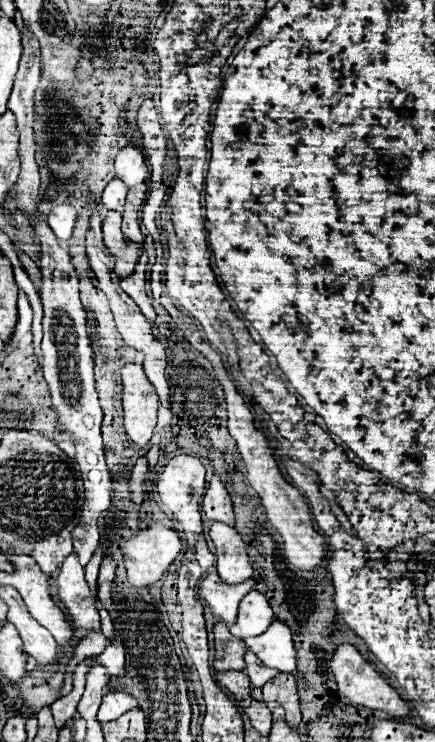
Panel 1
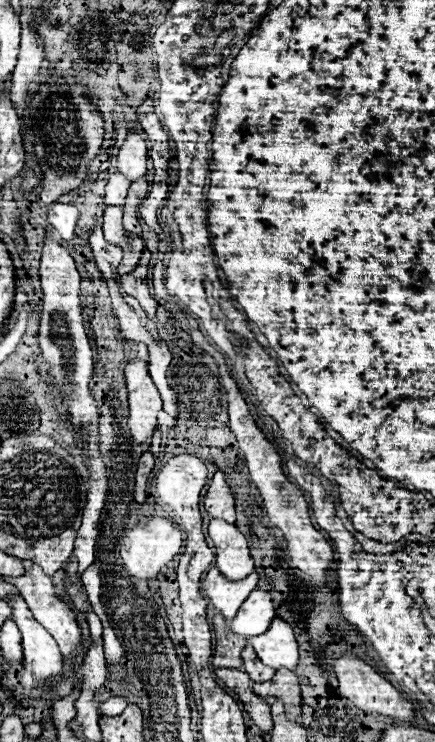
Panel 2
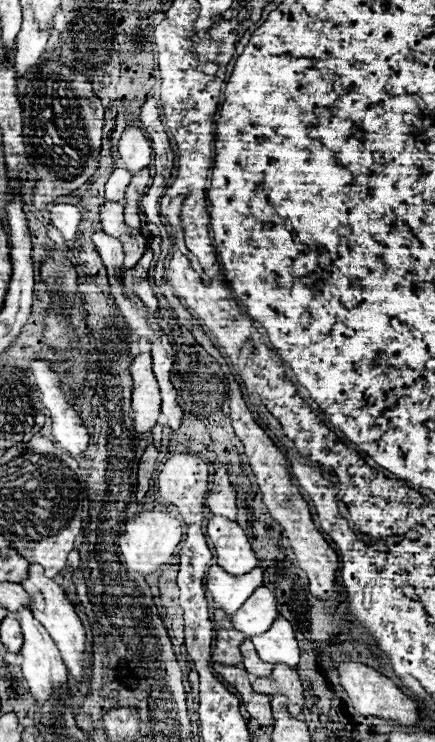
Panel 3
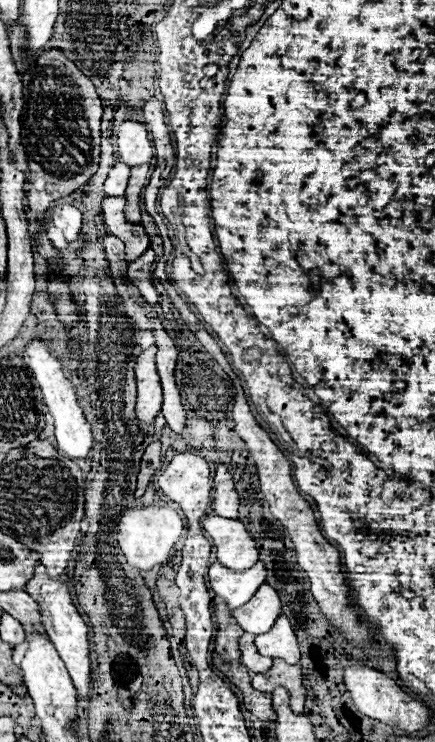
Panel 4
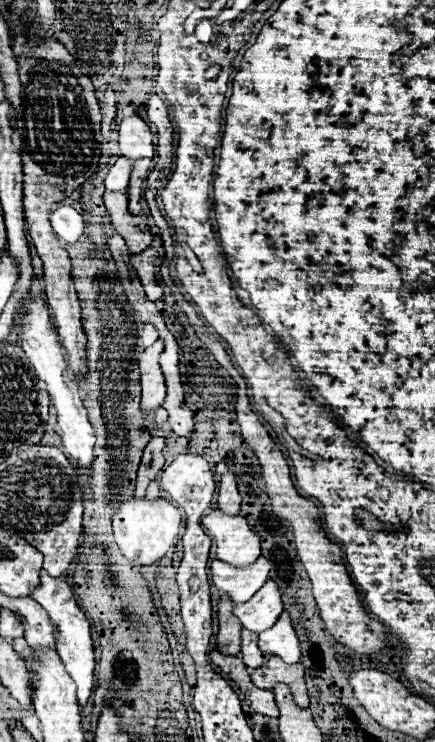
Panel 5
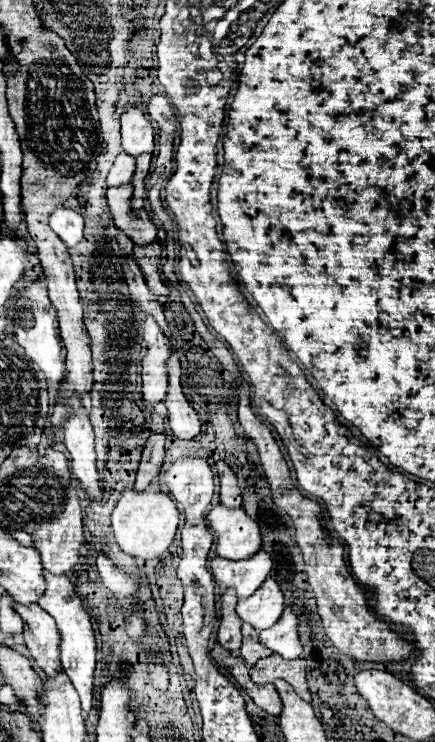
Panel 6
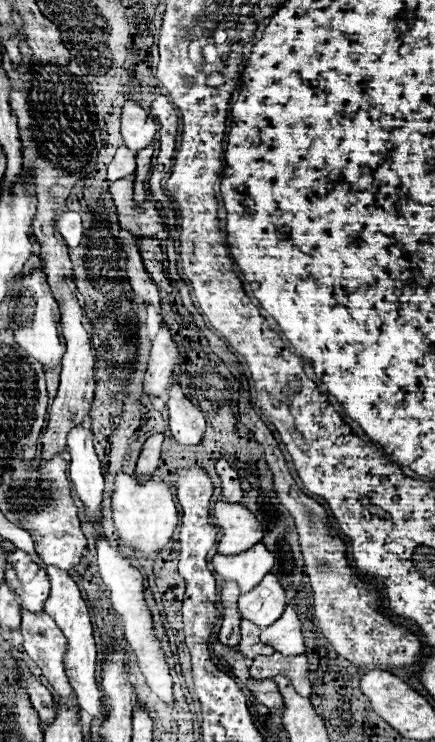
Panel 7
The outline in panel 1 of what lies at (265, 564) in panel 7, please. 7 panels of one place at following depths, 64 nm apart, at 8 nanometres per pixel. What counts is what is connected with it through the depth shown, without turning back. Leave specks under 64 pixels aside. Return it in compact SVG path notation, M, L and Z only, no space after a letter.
M210 572L200 584L200 598L208 602L210 610L214 612L214 618L224 620L226 624L234 624L238 614L238 604L252 590L252 586L254 586L254 578L230 586L222 582L216 572Z

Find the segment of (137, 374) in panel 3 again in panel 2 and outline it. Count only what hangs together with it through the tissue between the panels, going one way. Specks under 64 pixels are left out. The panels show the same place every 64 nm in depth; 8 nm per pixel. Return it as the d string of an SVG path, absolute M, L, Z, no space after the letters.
M136 358L136 360L128 362L124 368L124 374L126 374L126 382L128 382L130 434L136 442L144 444L146 440L150 440L150 436L156 428L156 418L158 418L158 412L162 410L162 400L148 374L146 358Z

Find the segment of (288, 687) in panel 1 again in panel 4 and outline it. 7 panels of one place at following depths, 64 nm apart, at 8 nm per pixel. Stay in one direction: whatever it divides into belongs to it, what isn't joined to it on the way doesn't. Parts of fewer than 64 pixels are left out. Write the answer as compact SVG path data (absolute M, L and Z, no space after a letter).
M274 660L272 668L262 672L262 674L254 674L252 676L252 686L260 692L272 692L278 686L284 686L290 692L290 706L296 712L304 710L306 704L306 690L302 686L302 670L300 666L288 666L286 662Z

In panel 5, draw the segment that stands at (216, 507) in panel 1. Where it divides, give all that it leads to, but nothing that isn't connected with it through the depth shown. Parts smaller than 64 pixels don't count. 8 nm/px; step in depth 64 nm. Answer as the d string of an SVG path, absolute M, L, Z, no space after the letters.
M224 462L216 466L216 480L218 480L218 508L226 514L238 514L242 498L238 494L236 478Z

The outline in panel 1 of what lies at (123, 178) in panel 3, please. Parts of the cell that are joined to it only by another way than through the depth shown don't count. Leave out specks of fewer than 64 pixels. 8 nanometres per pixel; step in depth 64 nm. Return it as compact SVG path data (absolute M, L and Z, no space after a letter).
M118 178L110 180L102 192L102 204L108 208L108 210L118 210L122 212L124 208L124 200L126 200L126 192L128 192L128 186L124 182L120 182Z

